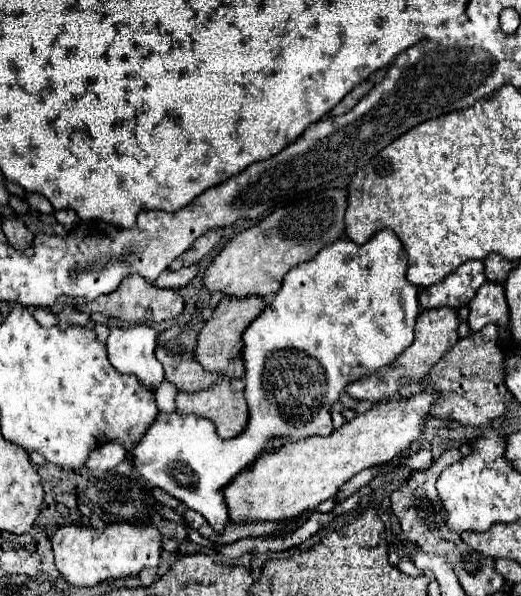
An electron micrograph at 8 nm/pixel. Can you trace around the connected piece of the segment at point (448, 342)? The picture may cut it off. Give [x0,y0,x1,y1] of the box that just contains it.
[346,308,458,402]

